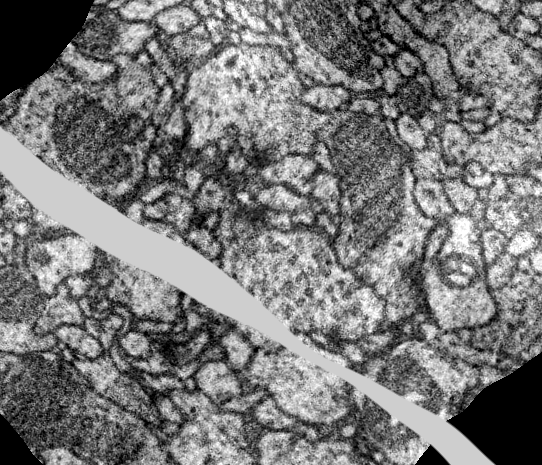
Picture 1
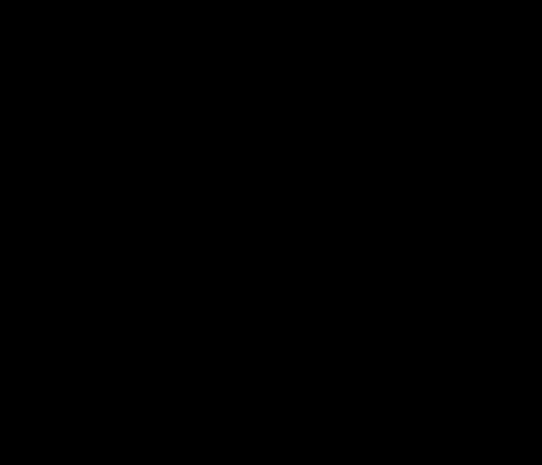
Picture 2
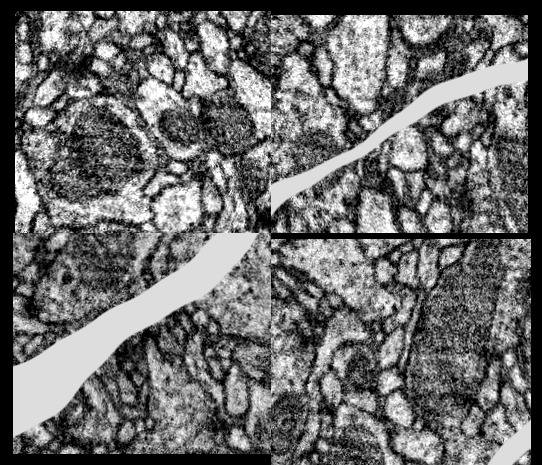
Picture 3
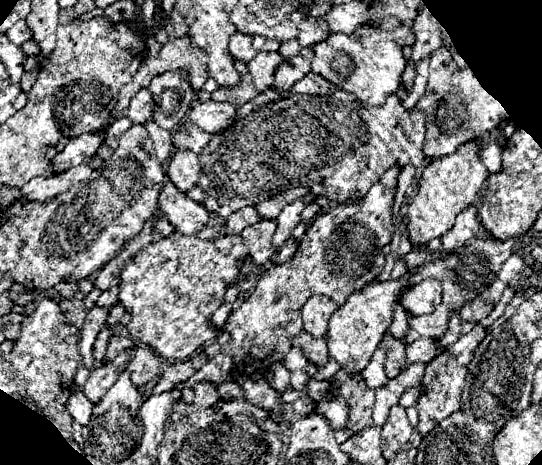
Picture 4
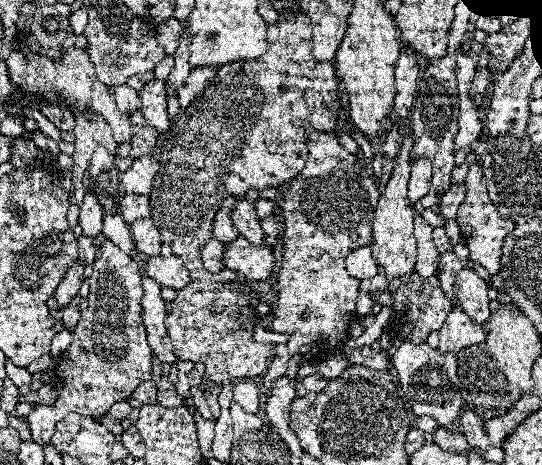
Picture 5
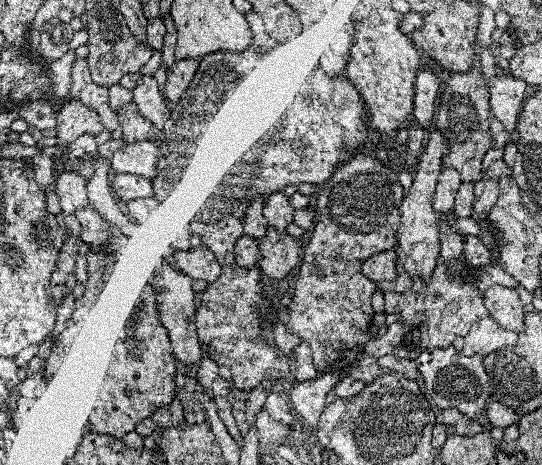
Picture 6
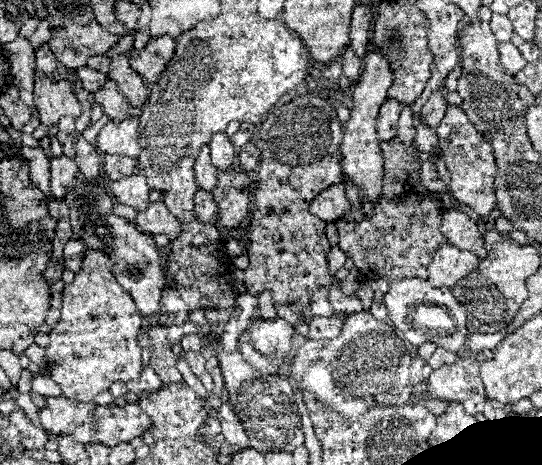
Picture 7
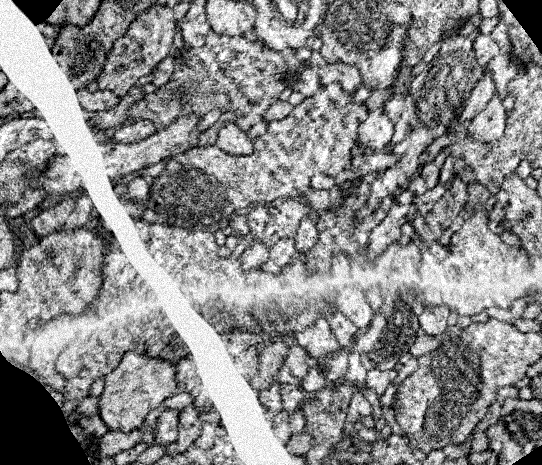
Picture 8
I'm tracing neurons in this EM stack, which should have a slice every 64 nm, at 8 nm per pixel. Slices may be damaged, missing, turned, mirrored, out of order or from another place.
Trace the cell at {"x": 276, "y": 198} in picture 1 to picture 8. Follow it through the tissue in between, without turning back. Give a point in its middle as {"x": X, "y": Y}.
{"x": 254, "y": 256}

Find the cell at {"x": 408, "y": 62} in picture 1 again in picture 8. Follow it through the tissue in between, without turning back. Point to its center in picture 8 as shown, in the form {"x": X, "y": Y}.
{"x": 377, "y": 381}

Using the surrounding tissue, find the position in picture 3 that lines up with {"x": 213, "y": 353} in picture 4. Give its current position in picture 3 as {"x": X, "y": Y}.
{"x": 35, "y": 84}

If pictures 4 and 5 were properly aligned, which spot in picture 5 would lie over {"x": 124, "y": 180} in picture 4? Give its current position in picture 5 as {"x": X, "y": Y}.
{"x": 111, "y": 284}

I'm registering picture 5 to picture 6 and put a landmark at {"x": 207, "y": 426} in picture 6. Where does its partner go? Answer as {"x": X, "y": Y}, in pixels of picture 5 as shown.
{"x": 182, "y": 413}

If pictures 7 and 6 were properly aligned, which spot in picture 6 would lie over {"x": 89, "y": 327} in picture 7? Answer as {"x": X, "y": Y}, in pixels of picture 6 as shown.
{"x": 125, "y": 364}

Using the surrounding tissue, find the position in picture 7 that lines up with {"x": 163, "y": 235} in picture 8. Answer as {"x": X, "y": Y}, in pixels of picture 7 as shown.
{"x": 284, "y": 86}

